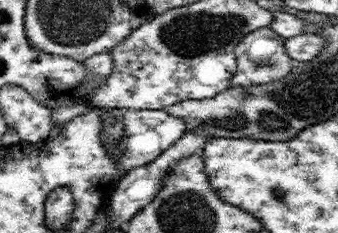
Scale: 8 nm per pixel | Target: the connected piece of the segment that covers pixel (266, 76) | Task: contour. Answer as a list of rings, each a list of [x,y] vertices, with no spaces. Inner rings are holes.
[[[269,25],[246,35],[235,48],[235,56],[237,69],[236,73],[232,75],[232,79],[230,79],[230,88],[265,84],[279,80],[286,77],[291,72],[294,63],[296,63],[288,55],[286,39],[276,34]]]

